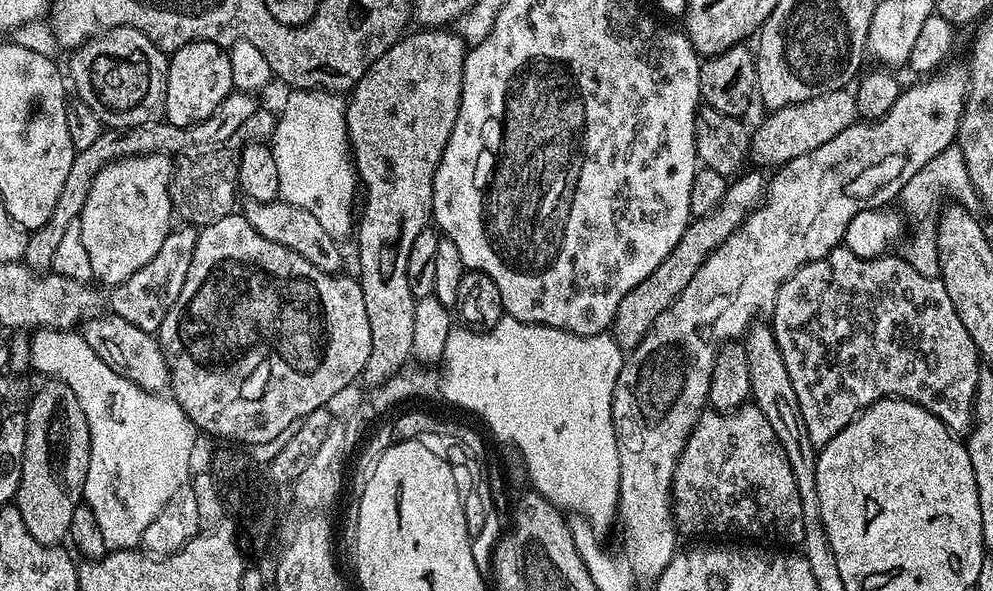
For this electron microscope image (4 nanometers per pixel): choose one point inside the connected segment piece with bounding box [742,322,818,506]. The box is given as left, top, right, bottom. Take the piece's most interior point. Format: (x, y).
(772, 392)

